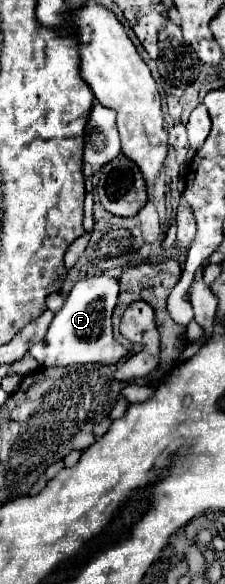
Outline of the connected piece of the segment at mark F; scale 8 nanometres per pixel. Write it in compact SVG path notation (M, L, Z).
M97 276L81 280L67 294L63 308L55 314L47 336L41 344L29 348L31 356L41 368L69 366L69 364L117 364L127 350L113 338L111 314L117 304L119 282L115 278Z

